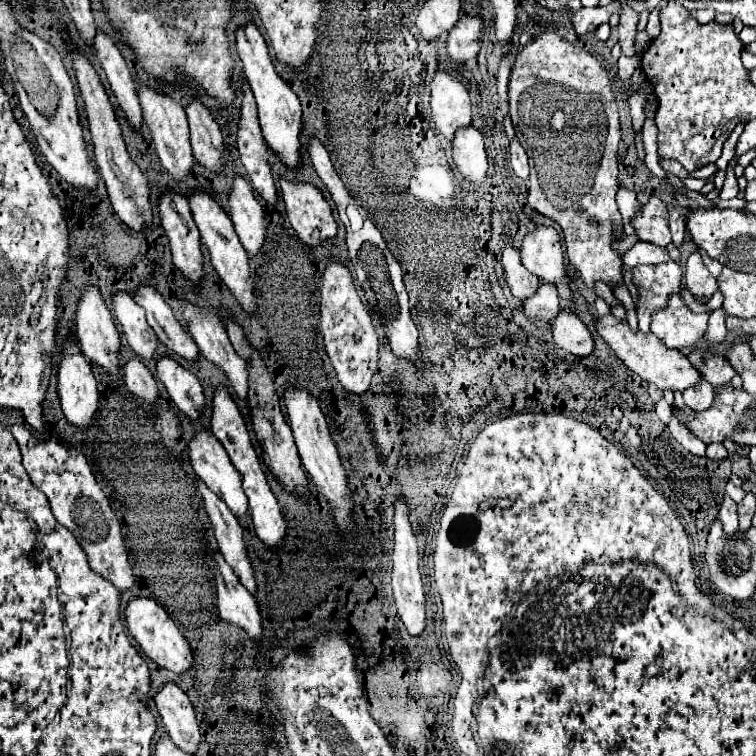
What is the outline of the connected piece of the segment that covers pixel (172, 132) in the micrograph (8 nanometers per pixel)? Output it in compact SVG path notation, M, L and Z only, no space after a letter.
M136 79L138 85L138 97L144 109L144 123L150 127L152 137L154 137L154 145L156 145L156 153L160 157L162 167L168 171L168 175L174 181L182 181L192 173L194 167L194 157L192 157L192 147L190 147L190 133L188 133L188 121L186 121L186 113L182 109L180 103L174 103L170 97L162 95L162 93L154 93L152 89L148 89L146 85L142 85Z

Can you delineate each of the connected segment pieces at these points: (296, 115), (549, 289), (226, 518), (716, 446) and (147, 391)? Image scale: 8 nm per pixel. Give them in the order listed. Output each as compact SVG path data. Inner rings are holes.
M250 23L244 29L240 29L236 33L236 45L238 45L238 53L240 59L244 63L244 73L246 79L250 83L250 89L256 97L258 103L258 113L260 113L260 125L262 125L262 133L264 139L268 143L268 147L278 155L278 159L290 167L290 169L298 169L300 167L300 131L302 131L302 109L300 109L300 101L296 97L296 93L288 87L286 81L282 81L278 77L278 73L274 71L272 59L268 55L268 45L264 41L264 37L260 35L260 31Z
M540 285L540 289L524 301L524 313L536 319L552 321L560 313L560 299L554 285Z
M200 483L200 493L204 497L208 517L210 517L212 525L214 525L214 533L216 533L216 541L218 541L222 557L234 569L240 583L246 589L250 589L252 595L256 595L256 577L254 577L252 563L248 559L248 551L246 551L244 539L242 539L242 527L240 527L238 519L224 505L224 501L220 501L220 497L216 497L202 483Z
M710 443L706 447L706 455L712 459L712 461L720 461L720 459L726 459L728 457L728 451L722 443Z
M136 357L130 359L128 363L124 363L124 383L126 389L136 395L142 397L144 401L156 405L158 403L158 385L156 379L152 377L152 373L144 367L144 363L140 363Z

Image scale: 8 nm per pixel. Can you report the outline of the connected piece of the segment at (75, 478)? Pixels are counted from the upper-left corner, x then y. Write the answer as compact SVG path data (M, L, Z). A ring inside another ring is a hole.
M12 425L8 429L12 431L14 439L20 445L22 465L26 467L32 483L48 497L56 521L74 533L74 537L88 555L88 565L96 569L98 575L108 579L118 591L124 593L132 589L136 579L124 547L120 521L110 509L110 503L102 493L100 485L96 483L84 453L72 449L70 445L60 445L56 437L50 437L48 441L40 441L30 429L20 425ZM72 453L76 453L76 457Z

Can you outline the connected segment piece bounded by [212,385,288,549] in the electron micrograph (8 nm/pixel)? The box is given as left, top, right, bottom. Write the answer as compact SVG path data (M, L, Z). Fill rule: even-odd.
M220 385L214 393L214 413L212 413L212 433L214 437L218 437L218 441L222 441L222 447L226 449L228 457L232 459L234 467L242 473L242 481L244 481L244 493L250 501L250 515L252 515L252 521L254 521L254 531L258 535L258 539L268 547L268 549L280 549L282 543L284 543L284 537L286 537L286 521L280 513L280 507L278 507L278 501L274 497L274 493L270 491L268 487L268 481L266 481L266 475L262 471L262 465L258 461L258 455L250 443L250 435L246 431L246 425L244 425L244 419L236 407L236 403L232 401L232 397L228 395L226 387Z

